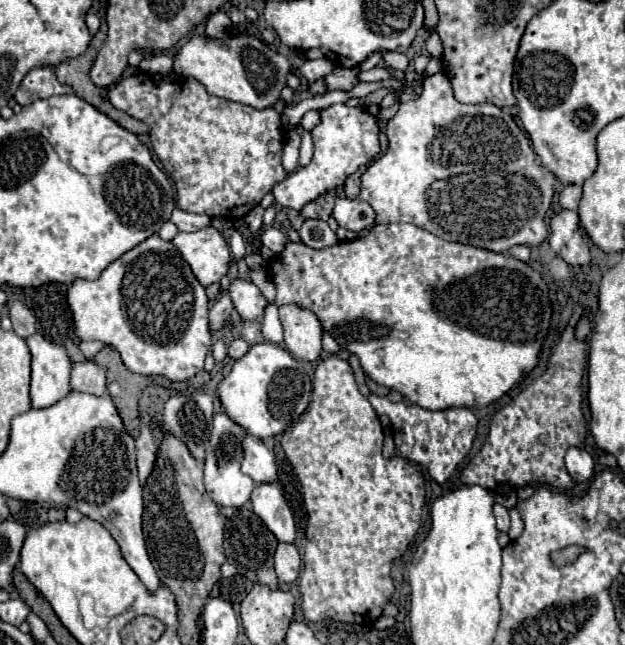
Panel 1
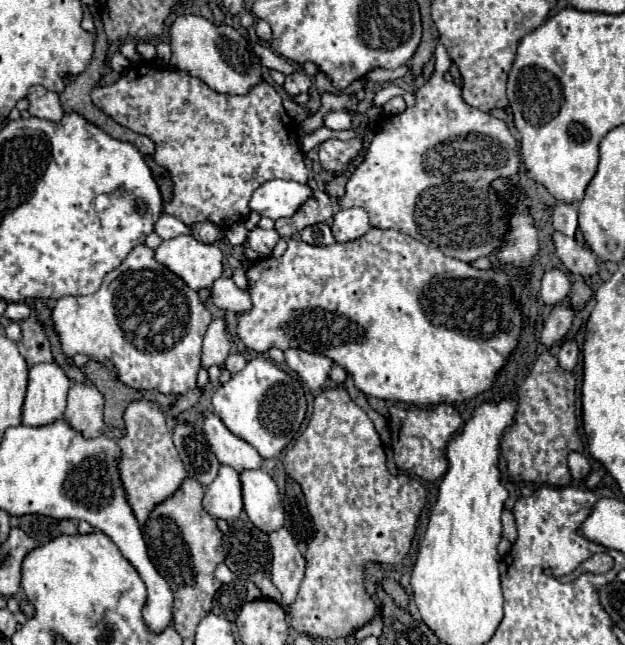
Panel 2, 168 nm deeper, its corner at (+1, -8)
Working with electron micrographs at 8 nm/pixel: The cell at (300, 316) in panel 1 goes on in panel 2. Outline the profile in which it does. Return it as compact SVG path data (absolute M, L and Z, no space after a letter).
M290 348L288 352L284 352L284 356L290 370L294 370L312 392L320 392L324 388L332 368L332 360L328 360L326 356L312 356L310 352L300 352L298 348Z

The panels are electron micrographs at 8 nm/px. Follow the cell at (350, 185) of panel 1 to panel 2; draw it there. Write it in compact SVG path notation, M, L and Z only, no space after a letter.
M344 172L344 174L338 174L334 176L330 182L326 182L326 190L332 198L340 198L344 196L344 186L346 186L346 180L348 180L350 172Z

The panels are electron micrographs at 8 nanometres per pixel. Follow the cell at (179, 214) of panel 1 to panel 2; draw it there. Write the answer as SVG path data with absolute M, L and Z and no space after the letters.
M162 214L158 218L158 222L154 224L154 232L162 238L162 240L170 240L170 238L176 238L180 234L190 234L190 228L180 222L178 218L170 216L170 214Z

